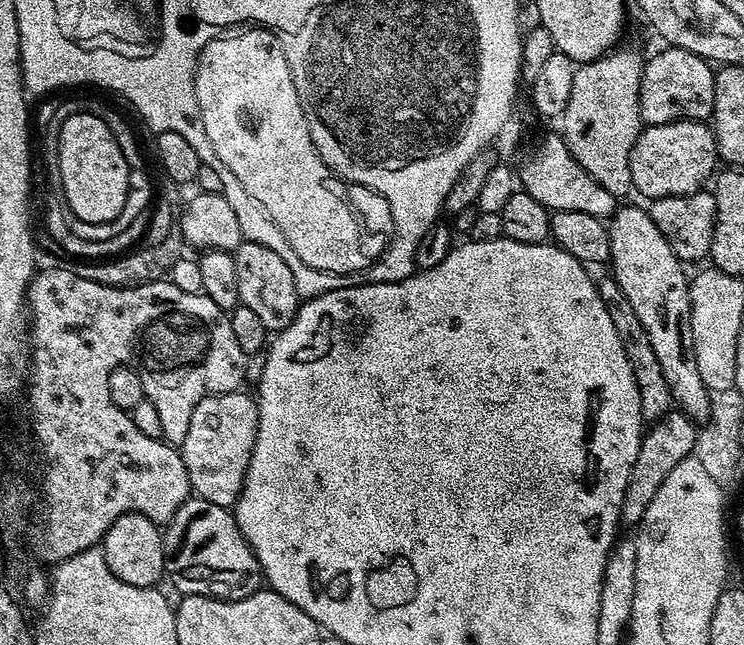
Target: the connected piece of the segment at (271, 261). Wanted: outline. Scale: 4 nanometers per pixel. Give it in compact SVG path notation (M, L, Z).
M248 240L236 247L232 257L234 258L234 266L238 269L240 304L254 310L254 315L262 321L262 326L268 328L269 333L275 334L286 326L290 326L290 322L294 322L296 311L300 309L302 303L298 290L294 286L294 274L290 274L290 266L286 266L286 262L282 262L282 258L278 258L278 254L274 254L274 250L269 250L267 246L258 246L258 242Z

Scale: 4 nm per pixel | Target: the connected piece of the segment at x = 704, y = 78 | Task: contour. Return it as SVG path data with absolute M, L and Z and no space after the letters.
M661 47L661 52L650 55L644 61L642 82L640 83L640 119L645 125L669 124L679 120L698 120L708 122L712 119L714 110L714 86L716 72L709 61L702 59L698 54L690 54L690 50Z

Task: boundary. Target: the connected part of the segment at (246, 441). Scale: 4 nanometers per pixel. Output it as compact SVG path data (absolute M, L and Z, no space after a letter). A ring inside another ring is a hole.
M244 390L207 396L194 406L190 430L186 430L186 438L178 451L184 460L192 491L199 499L226 509L235 505L250 466L250 454L254 454L259 417L259 403L253 397L251 400Z

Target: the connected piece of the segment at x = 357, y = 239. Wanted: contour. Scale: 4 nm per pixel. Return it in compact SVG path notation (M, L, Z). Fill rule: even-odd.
M248 26L231 34L217 35L209 42L196 59L194 74L194 94L198 98L198 107L202 114L203 125L206 126L207 137L214 146L215 153L242 182L250 198L258 198L270 212L270 218L277 223L278 230L286 234L286 242L294 246L294 251L306 266L314 266L314 270L347 274L361 272L371 266L383 254L388 243L392 240L394 221L392 211L386 202L376 192L364 188L360 184L347 184L335 175L333 169L324 163L323 158L316 152L310 134L306 134L308 126L292 126L292 108L300 101L298 90L294 90L294 78L290 66L286 62L284 47L275 32L263 26ZM279 44L276 50L268 50ZM268 102L288 102L288 130L282 136L274 132L264 134L264 148L256 148L256 142L246 142L250 132L256 132L258 114L270 108Z

